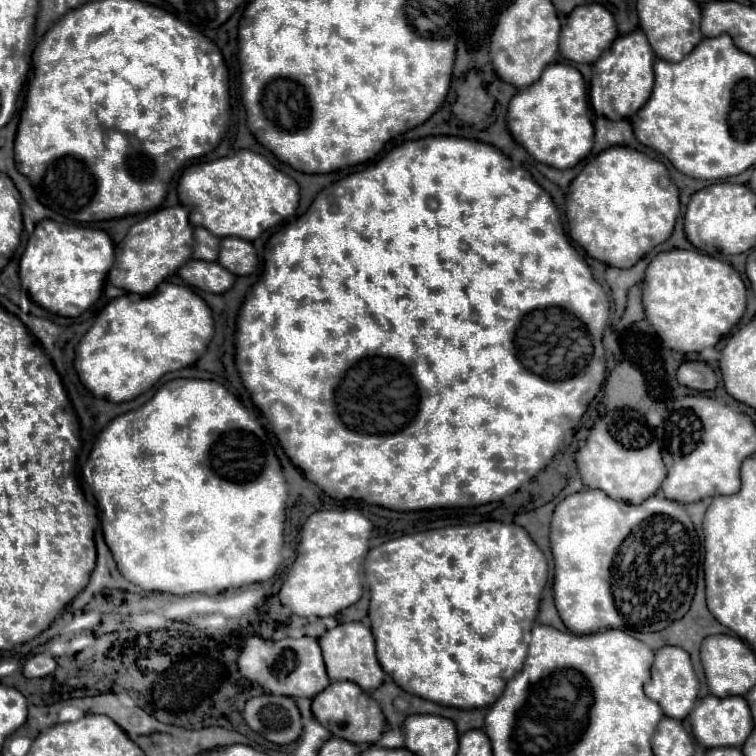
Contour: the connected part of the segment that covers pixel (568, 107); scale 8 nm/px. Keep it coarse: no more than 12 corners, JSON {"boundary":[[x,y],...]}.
{"boundary":[[563,63],[509,103],[527,153],[569,169],[593,147],[583,75]]}

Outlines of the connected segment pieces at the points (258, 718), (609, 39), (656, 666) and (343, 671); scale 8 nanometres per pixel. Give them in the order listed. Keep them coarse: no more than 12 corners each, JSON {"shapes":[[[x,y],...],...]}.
{"shapes":[[[259,695],[245,723],[277,745],[301,735],[291,697]],[[579,5],[561,29],[559,53],[595,63],[617,27],[601,5]],[[657,649],[645,695],[685,719],[699,681],[689,653]],[[341,623],[319,637],[331,681],[383,683],[371,627]]]}

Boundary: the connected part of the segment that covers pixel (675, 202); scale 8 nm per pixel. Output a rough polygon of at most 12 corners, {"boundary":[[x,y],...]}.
{"boundary":[[609,147],[571,181],[571,239],[627,269],[671,237],[667,167]]}

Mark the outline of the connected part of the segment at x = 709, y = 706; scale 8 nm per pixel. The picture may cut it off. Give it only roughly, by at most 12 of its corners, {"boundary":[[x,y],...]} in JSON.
{"boundary":[[739,695],[695,705],[693,735],[703,747],[741,747],[753,729]]}

